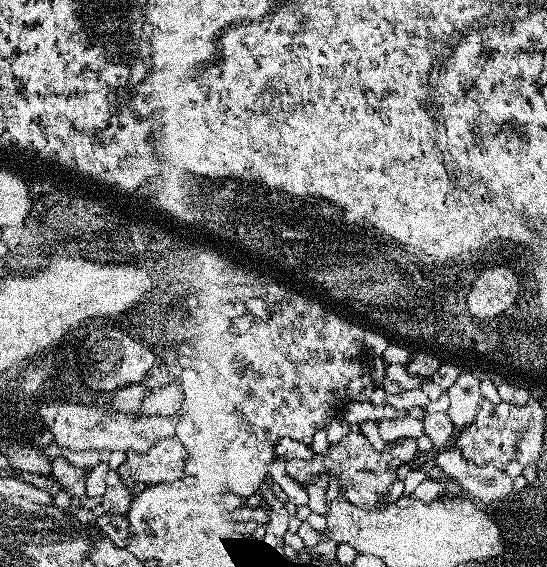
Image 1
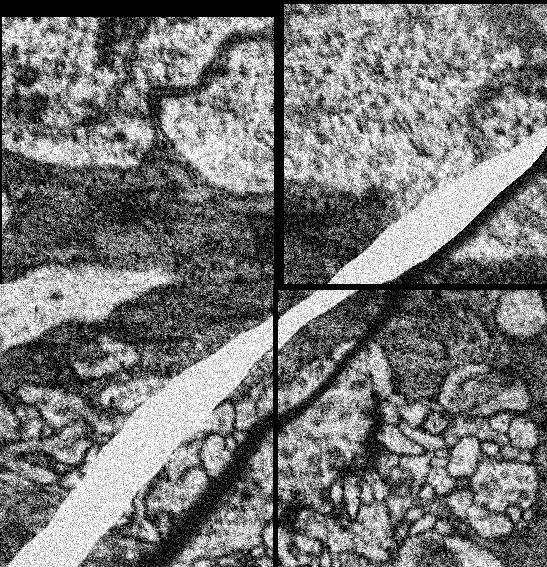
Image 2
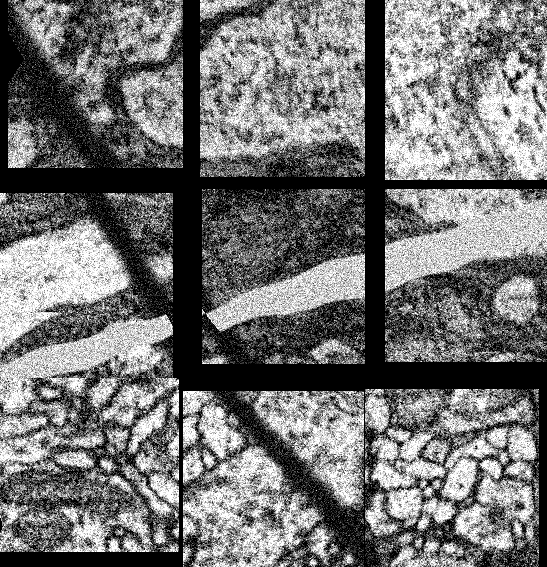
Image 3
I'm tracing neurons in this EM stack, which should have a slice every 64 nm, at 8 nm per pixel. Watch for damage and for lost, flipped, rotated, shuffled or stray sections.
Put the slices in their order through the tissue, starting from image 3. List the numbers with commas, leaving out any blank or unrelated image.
3, 2, 1

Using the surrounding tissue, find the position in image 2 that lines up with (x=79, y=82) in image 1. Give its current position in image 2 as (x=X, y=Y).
(x=85, y=60)

